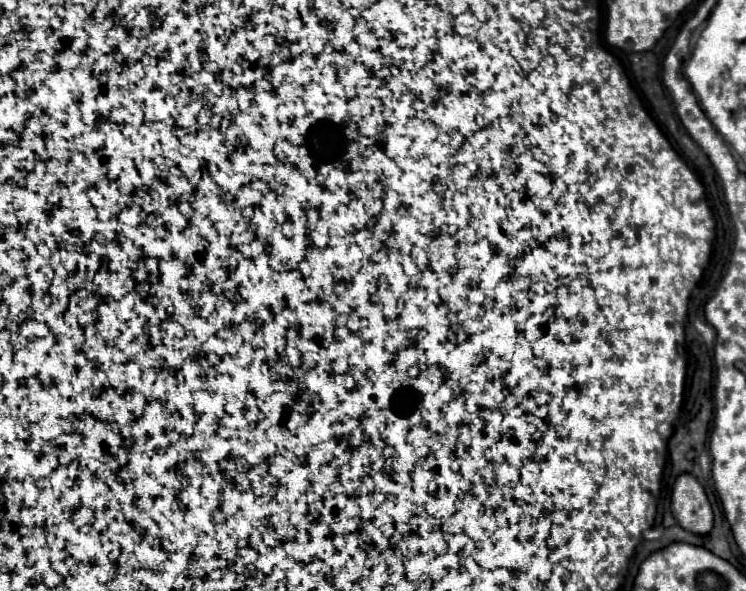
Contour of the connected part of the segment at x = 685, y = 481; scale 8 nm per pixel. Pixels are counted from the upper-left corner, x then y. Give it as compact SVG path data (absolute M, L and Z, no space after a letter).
M689 473L679 475L673 485L671 513L683 529L695 535L707 535L713 529L713 511L709 499L701 483Z

